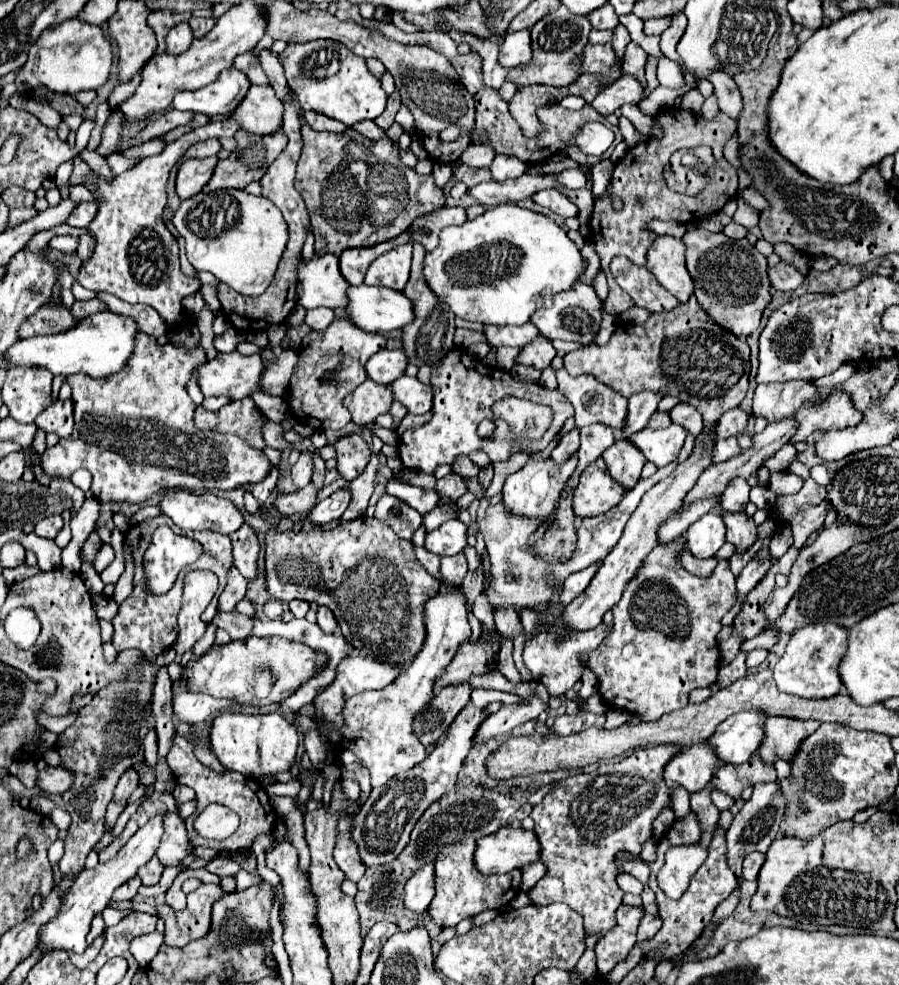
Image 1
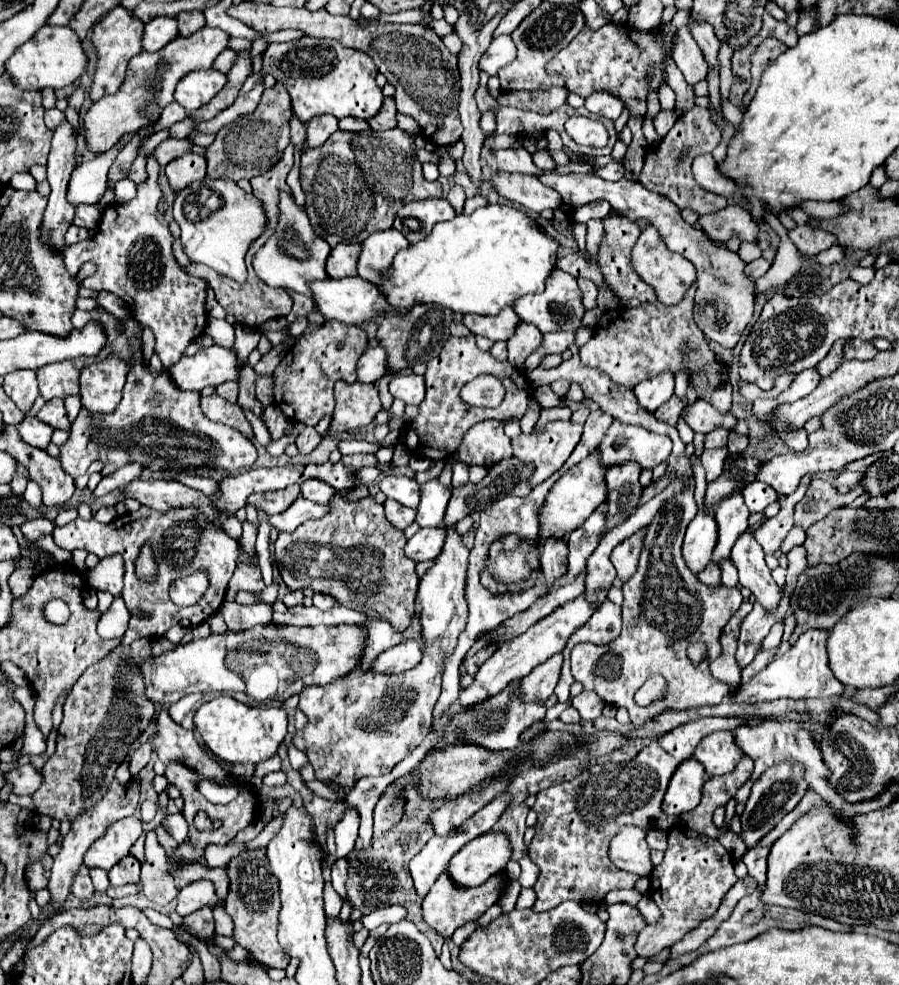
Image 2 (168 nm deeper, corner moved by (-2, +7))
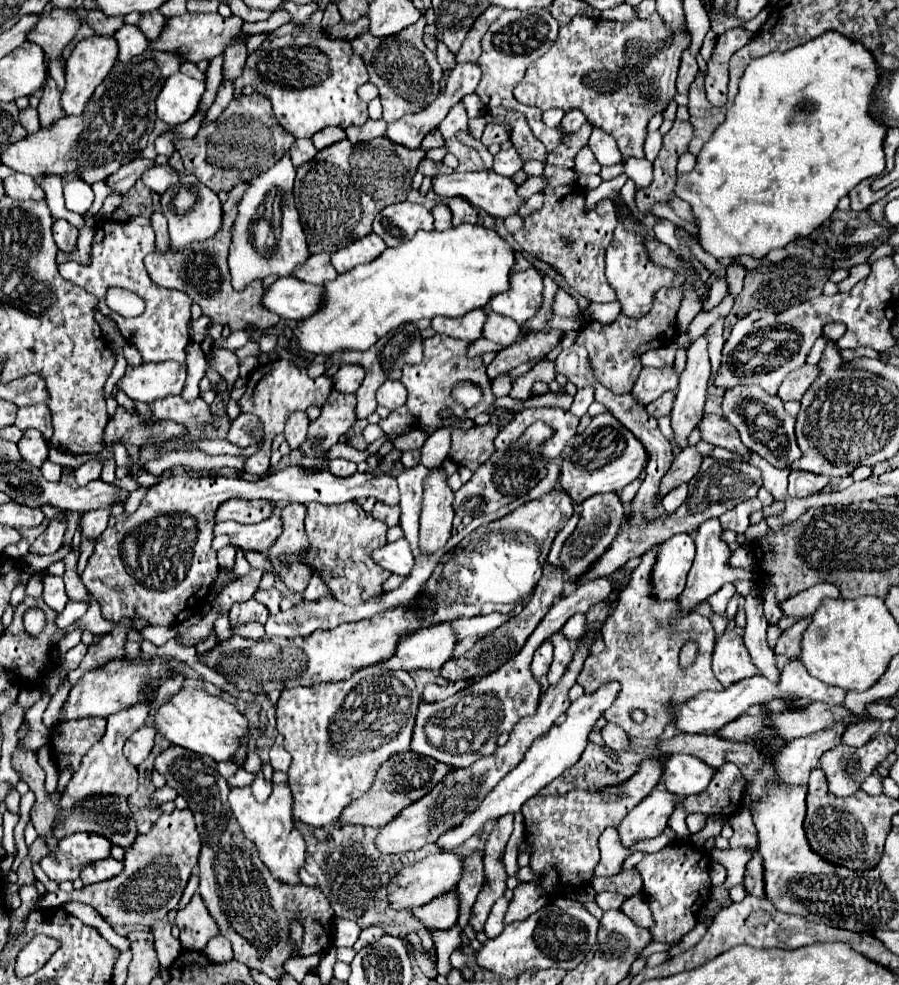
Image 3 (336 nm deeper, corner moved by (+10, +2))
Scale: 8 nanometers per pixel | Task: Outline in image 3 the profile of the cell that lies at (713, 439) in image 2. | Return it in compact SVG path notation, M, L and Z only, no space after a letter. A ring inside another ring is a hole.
M689 446L689 448L685 448L679 456L675 456L673 466L667 470L667 474L663 476L663 480L661 480L661 484L659 484L659 494L657 494L657 498L663 498L663 496L669 494L673 488L677 488L677 486L681 486L681 484L687 484L687 482L699 472L701 460L703 460L703 456L697 452L695 446Z

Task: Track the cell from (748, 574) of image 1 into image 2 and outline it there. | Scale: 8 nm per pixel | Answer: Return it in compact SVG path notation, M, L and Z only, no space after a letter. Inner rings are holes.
M805 475L805 477L801 479L797 491L791 493L791 495L781 503L781 511L779 511L773 519L767 519L767 521L755 531L755 537L757 537L757 541L761 543L765 555L773 555L773 553L781 547L783 539L787 537L787 533L791 531L791 527L793 527L793 507L795 507L797 501L803 499L809 481L811 481L811 475Z

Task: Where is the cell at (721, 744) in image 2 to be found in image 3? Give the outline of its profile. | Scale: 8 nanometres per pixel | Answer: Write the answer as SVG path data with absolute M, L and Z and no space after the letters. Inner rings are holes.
M673 754L663 764L661 782L665 784L667 792L687 798L703 792L709 786L713 772L715 770L711 766L705 766L705 762L701 762L699 758L689 758L687 754Z

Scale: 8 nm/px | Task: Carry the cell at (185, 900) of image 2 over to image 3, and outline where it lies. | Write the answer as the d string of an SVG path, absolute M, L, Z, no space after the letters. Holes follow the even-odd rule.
M195 894L185 910L177 912L177 926L181 930L181 946L189 950L203 950L207 942L219 934L217 924L205 910L201 896Z

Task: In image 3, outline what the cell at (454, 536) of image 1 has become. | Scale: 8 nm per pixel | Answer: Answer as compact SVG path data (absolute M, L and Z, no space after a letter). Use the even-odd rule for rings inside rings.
M405 538L397 542L387 542L383 548L377 548L371 552L371 558L375 564L379 564L383 570L399 576L407 576L413 568L413 554L409 548L409 542Z

